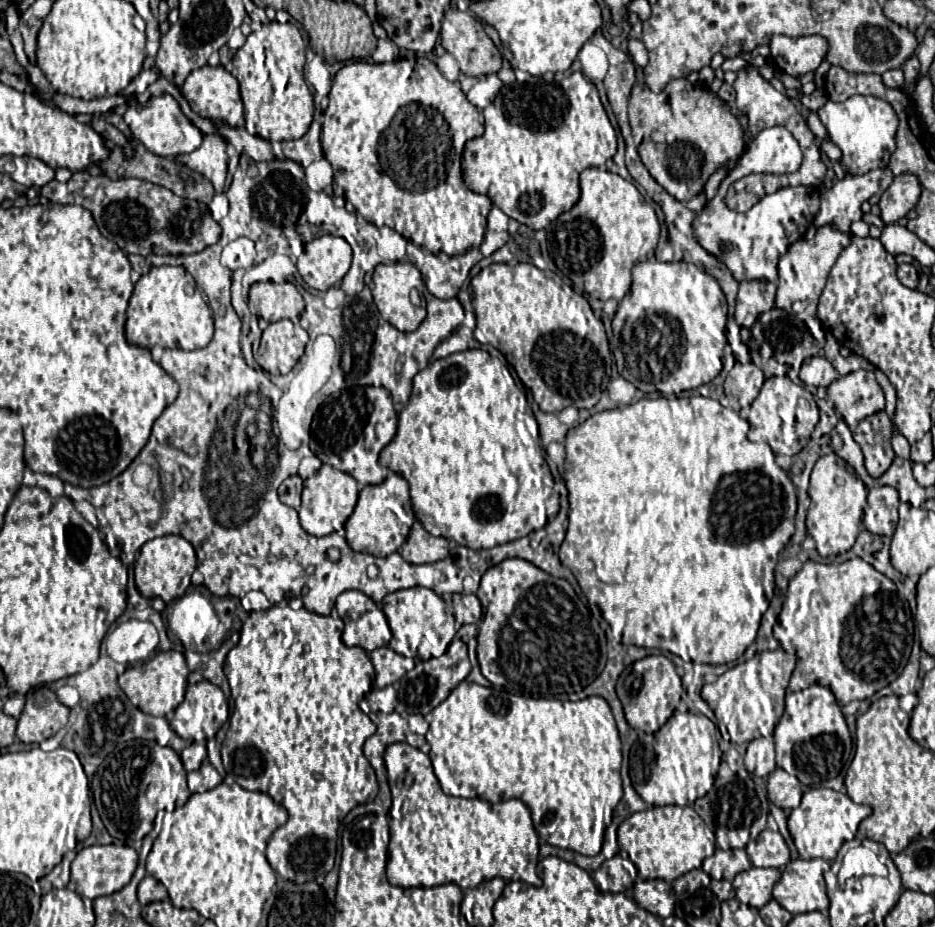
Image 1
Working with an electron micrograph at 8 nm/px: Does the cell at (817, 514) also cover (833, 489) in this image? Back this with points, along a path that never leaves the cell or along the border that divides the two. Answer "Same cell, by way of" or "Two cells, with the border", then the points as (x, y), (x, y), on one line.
Same cell, by way of (828, 504)

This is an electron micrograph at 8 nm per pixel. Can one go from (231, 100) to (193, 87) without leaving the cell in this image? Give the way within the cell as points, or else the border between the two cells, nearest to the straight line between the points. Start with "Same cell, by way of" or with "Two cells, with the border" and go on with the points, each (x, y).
Same cell, by way of (212, 97), (203, 82)

